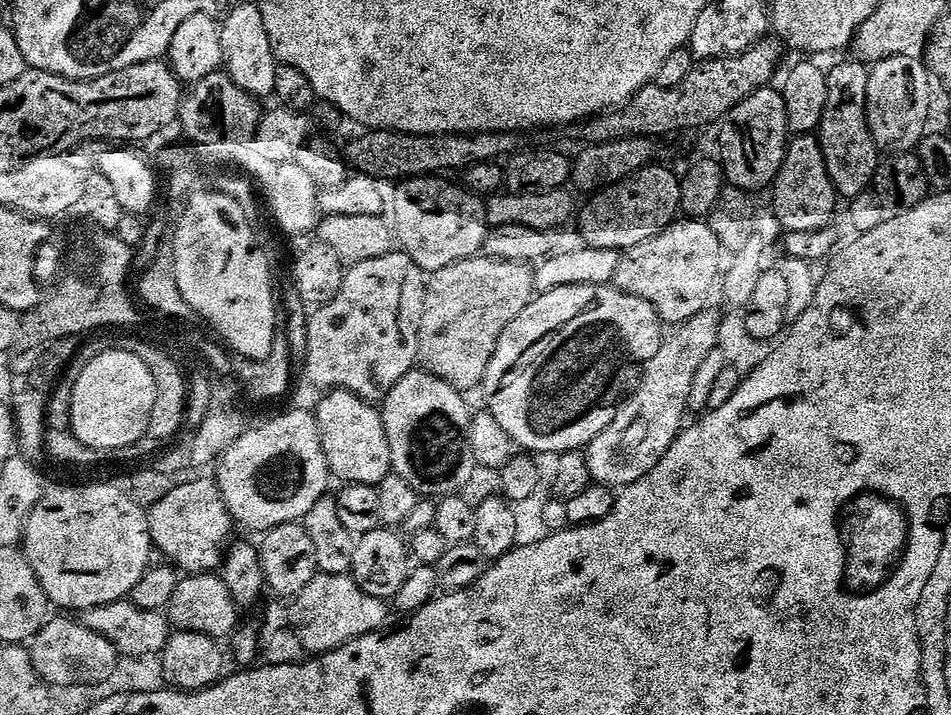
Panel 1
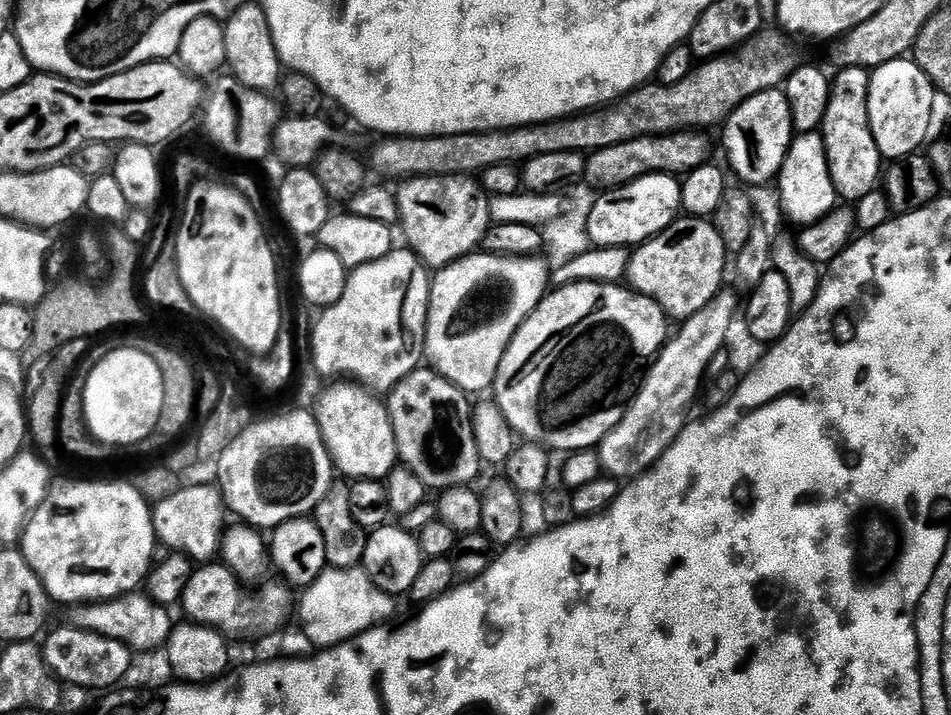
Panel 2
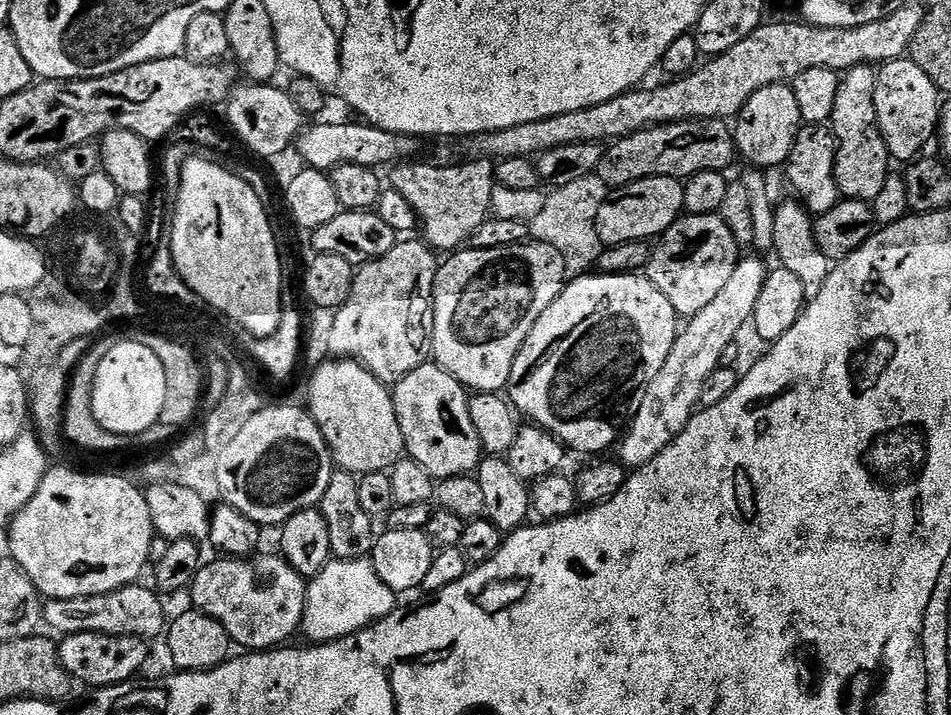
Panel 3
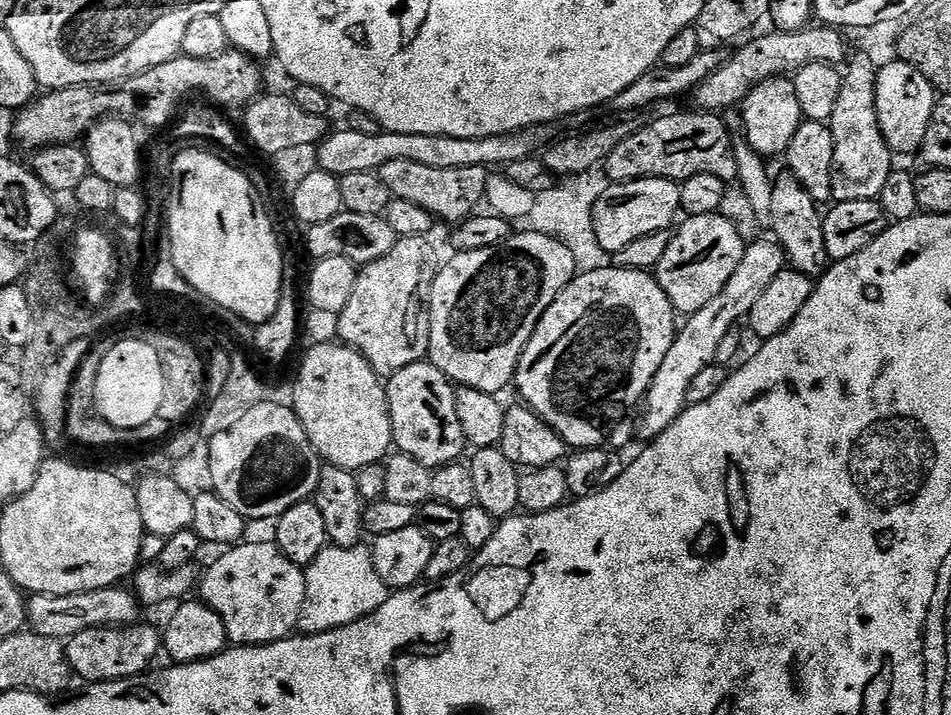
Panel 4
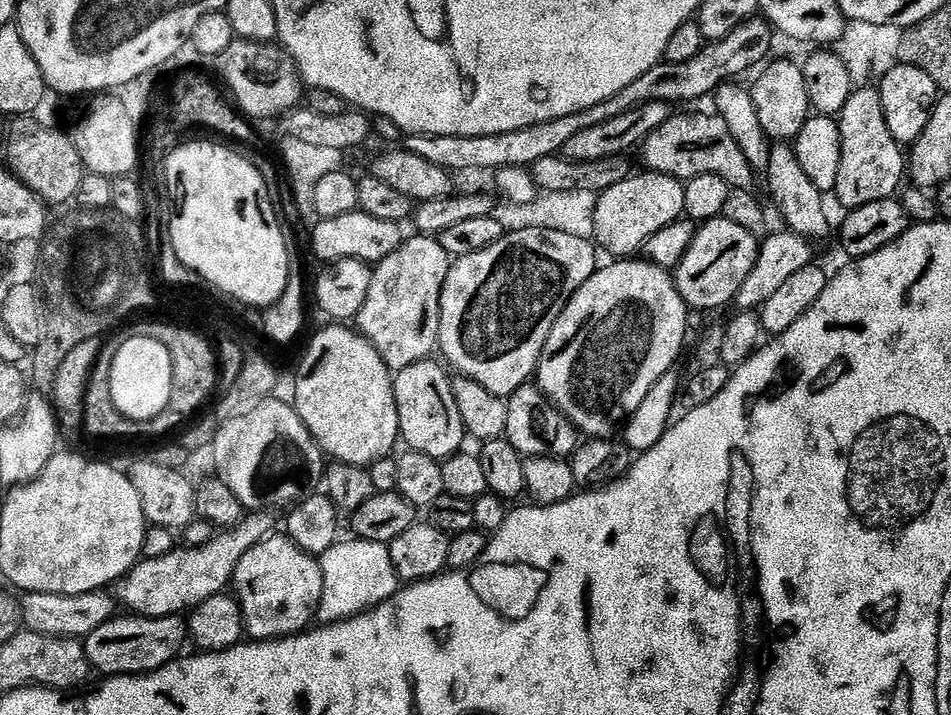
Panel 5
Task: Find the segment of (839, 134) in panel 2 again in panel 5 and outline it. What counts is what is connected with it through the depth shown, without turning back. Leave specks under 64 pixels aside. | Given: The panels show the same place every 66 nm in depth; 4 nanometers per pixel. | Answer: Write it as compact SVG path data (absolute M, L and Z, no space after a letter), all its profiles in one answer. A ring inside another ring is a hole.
M857 87L841 110L838 123L840 126L840 165L838 166L838 180L834 189L834 197L844 210L866 206L867 203L878 202L880 199L895 197L902 181L906 176L906 156L902 153L901 145L890 134L886 126L879 87Z

